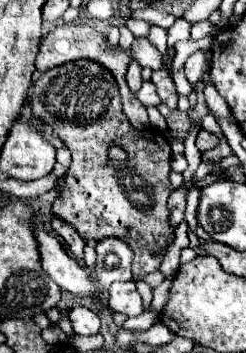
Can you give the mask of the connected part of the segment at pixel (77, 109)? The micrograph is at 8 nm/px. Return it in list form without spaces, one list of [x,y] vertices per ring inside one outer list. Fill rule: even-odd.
[[[76,59],[46,71],[40,81],[32,83],[30,95],[32,113],[44,119],[72,153],[72,165],[66,173],[64,187],[58,189],[52,213],[74,225],[84,239],[100,241],[104,237],[120,237],[122,241],[128,241],[128,247],[134,251],[132,281],[142,281],[160,267],[164,249],[174,239],[168,211],[168,197],[174,191],[168,179],[172,159],[170,143],[160,131],[153,129],[156,133],[148,142],[140,138],[140,150],[147,152],[150,169],[142,169],[142,157],[134,159],[136,155],[132,155],[134,163],[124,165],[126,169],[106,165],[108,145],[112,141],[126,147],[134,145],[136,131],[132,131],[132,125],[122,111],[116,79],[96,61]],[[136,179],[140,179],[140,183],[134,183]]]

